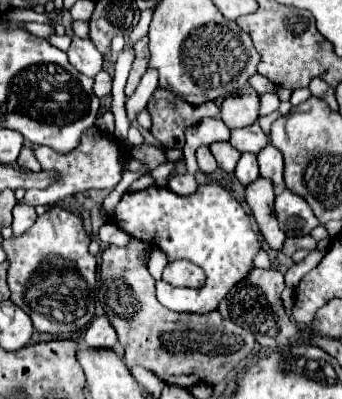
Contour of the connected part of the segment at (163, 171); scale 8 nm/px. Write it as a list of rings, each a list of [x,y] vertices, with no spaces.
[[[163,162],[163,164],[159,164],[159,166],[153,170],[155,184],[157,184],[157,186],[165,186],[165,184],[167,184],[167,178],[171,176],[173,170],[175,170],[173,162]]]

